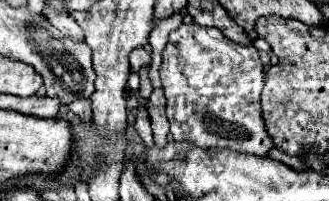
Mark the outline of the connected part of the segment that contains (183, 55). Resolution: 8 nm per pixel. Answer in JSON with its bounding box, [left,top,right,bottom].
[160,25,272,157]

